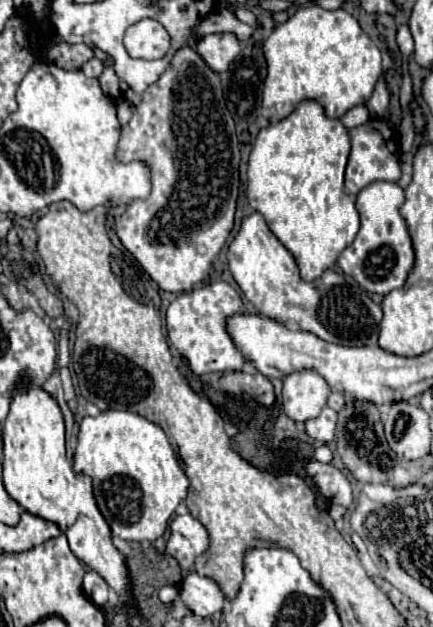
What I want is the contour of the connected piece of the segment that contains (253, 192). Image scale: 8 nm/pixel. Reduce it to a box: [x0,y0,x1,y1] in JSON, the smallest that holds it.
[246,99,360,281]

